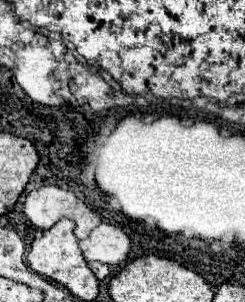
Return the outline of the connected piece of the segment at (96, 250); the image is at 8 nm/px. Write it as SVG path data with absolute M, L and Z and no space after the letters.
M110 223L98 225L88 239L80 241L80 249L86 261L100 261L104 265L120 265L130 251L128 235Z

